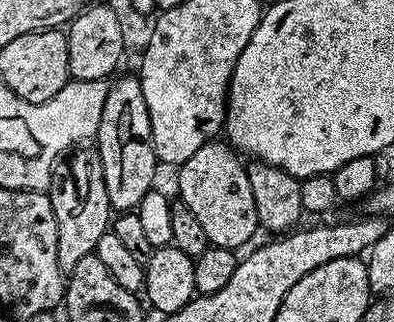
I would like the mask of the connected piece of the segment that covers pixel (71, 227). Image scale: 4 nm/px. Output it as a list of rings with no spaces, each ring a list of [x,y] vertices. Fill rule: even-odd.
[[[95,148],[78,150],[66,159],[67,171],[60,178],[58,175],[49,187],[53,216],[57,220],[57,264],[64,272],[70,272],[77,260],[95,253],[101,236],[108,233],[113,222],[99,151]]]

